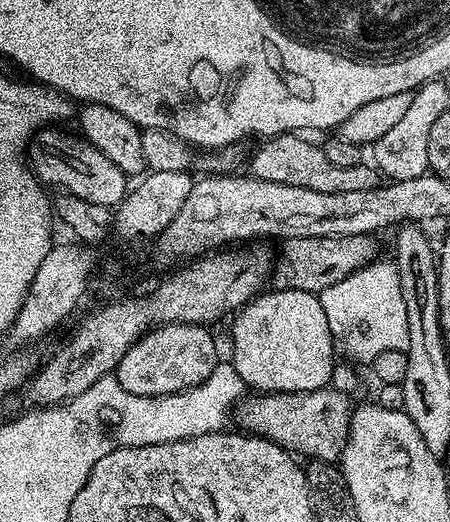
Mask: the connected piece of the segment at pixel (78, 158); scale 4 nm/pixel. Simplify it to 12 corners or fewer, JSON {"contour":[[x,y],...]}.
{"contour":[[30,134],[25,154],[44,186],[118,206],[128,174],[82,136]]}

